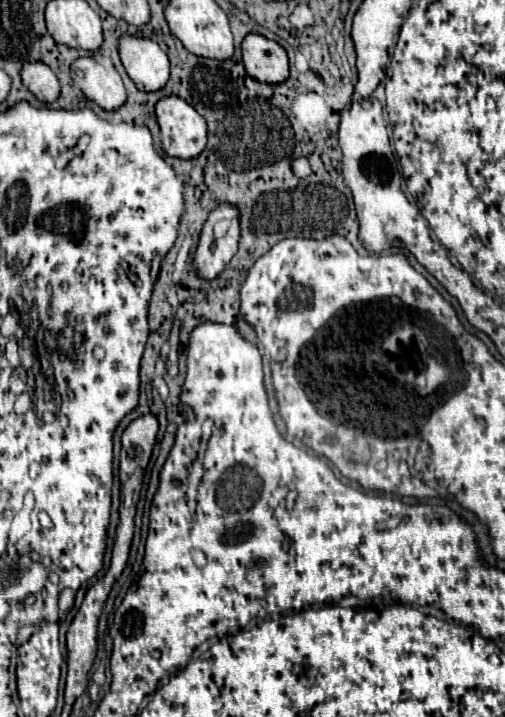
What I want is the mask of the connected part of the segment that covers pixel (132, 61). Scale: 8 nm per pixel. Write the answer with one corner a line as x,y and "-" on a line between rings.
123,34
119,38
119,56
137,88
155,92
169,80
167,54
149,38

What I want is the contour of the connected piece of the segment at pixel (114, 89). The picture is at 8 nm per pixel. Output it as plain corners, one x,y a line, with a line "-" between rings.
93,56
77,58
71,64
71,76
83,94
105,110
119,108
127,98
119,72
113,66
103,66

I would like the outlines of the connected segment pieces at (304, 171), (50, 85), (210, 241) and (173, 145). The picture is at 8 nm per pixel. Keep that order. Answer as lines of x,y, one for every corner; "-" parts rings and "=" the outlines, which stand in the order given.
295,158
295,160
291,162
291,170
293,170
293,174
299,176
299,178
305,178
305,176
311,174
311,166
309,166
307,158
=
23,62
21,80
37,96
37,100
41,100
41,102
57,100
59,80
47,64
43,64
43,62
=
219,204
211,210
195,254
195,268
201,278
215,278
237,254
241,240
239,208
235,204
=
165,96
155,104
155,112
167,156
189,160
203,152
207,122
191,104
179,96

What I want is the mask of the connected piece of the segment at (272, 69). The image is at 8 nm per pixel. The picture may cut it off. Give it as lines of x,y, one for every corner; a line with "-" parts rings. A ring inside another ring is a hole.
247,34
241,44
241,52
245,70
259,82
279,84
289,76
287,52
281,44
261,34

